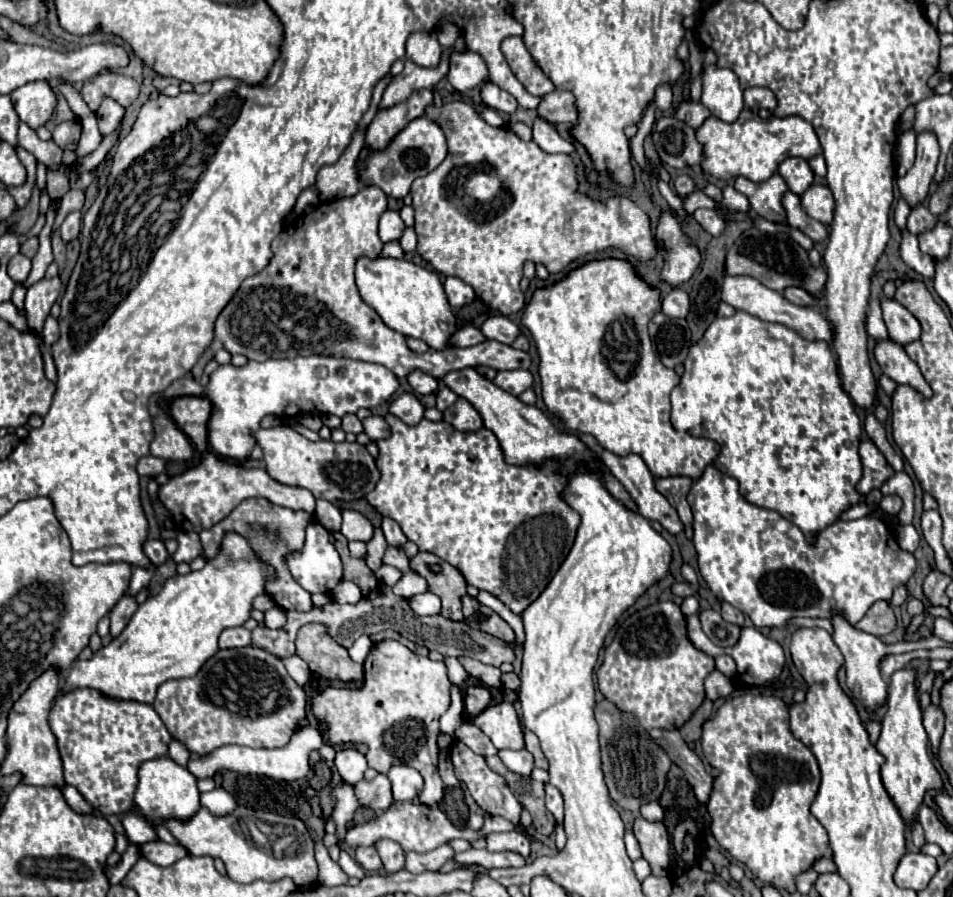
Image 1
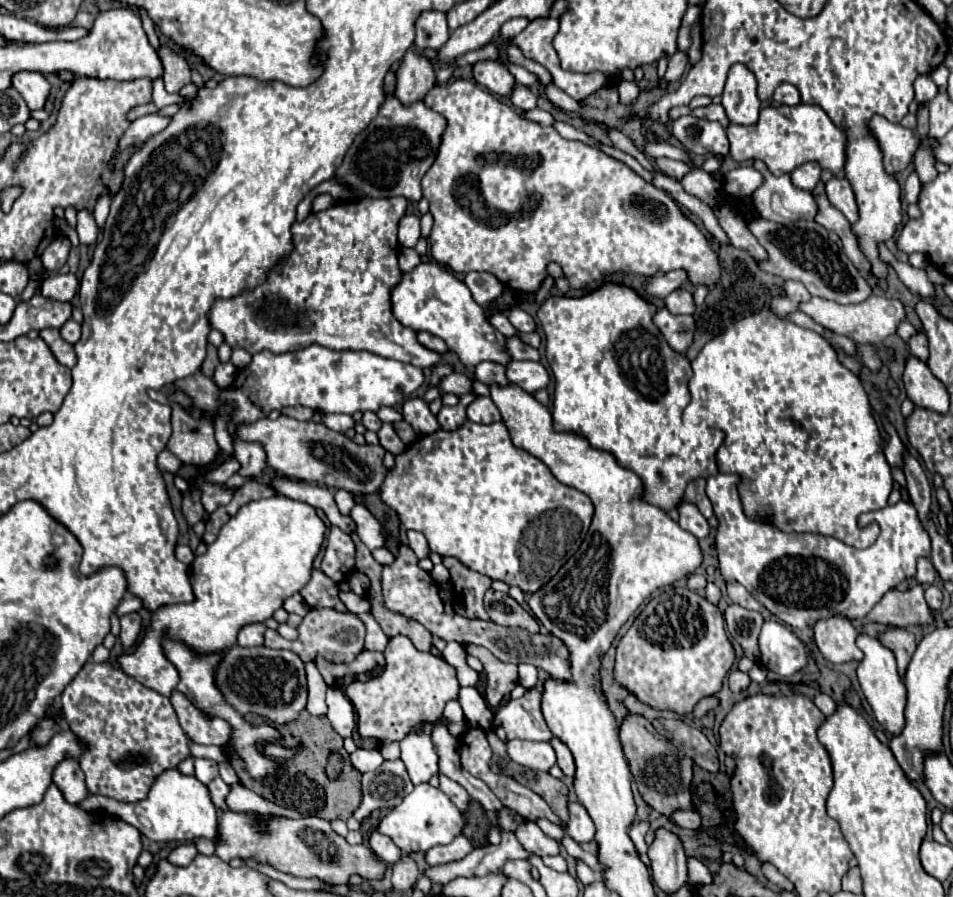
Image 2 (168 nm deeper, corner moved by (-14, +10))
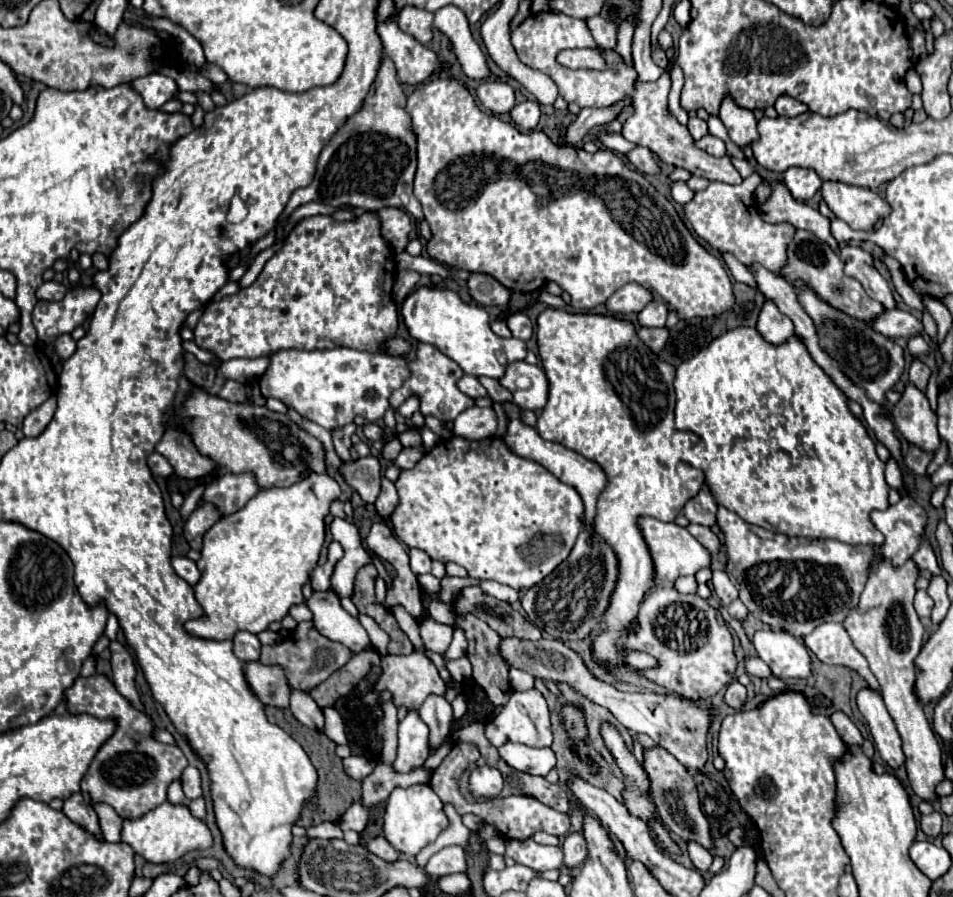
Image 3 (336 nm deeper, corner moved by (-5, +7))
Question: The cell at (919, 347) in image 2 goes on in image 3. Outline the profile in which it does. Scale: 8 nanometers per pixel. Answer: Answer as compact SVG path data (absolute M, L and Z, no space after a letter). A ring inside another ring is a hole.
M913 357L911 365L909 365L909 379L911 379L911 383L917 385L921 391L925 391L929 375L931 375L931 369L919 357Z

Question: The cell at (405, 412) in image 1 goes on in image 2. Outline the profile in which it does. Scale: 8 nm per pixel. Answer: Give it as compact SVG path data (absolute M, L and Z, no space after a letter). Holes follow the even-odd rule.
M410 398L404 402L404 420L416 430L418 438L422 438L424 434L434 434L440 426L436 416L430 412L428 404L420 398Z

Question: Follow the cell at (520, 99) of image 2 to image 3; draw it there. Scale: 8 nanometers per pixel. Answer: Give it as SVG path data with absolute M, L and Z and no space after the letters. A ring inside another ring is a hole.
M523 101L523 103L517 103L513 109L511 109L511 119L513 123L523 129L523 131L531 131L535 129L537 121L539 121L539 105L535 101Z

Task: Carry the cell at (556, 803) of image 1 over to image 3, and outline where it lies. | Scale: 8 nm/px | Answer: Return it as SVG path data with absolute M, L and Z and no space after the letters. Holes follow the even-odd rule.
M579 831L567 833L567 837L563 841L563 853L565 853L563 861L567 867L575 867L575 865L583 863L587 859L587 853L589 853L583 833L579 833Z

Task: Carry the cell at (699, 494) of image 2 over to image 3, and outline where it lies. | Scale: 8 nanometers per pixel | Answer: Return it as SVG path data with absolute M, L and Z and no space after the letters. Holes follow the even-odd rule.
M703 487L693 499L689 499L683 507L683 515L691 523L699 523L705 527L715 525L715 513L717 513L717 503L707 487Z

